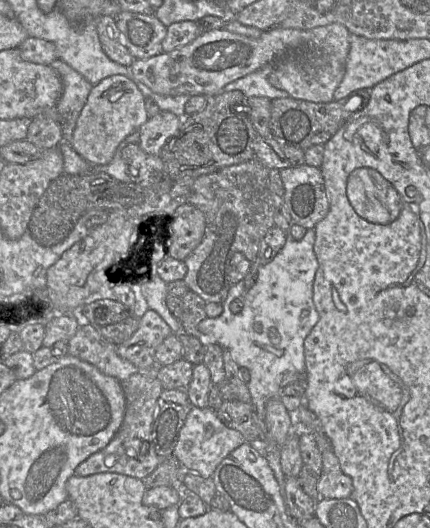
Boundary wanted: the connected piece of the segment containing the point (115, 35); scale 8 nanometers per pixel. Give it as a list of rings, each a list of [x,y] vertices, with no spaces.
[[[101,16],[96,18],[96,28],[105,54],[114,62],[130,67],[136,58],[121,42],[121,33],[116,25],[115,17]]]

